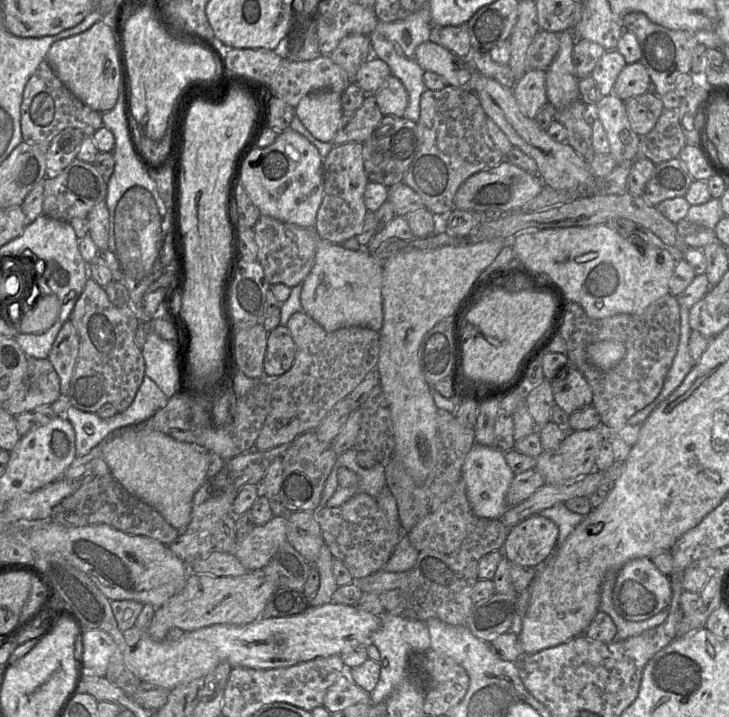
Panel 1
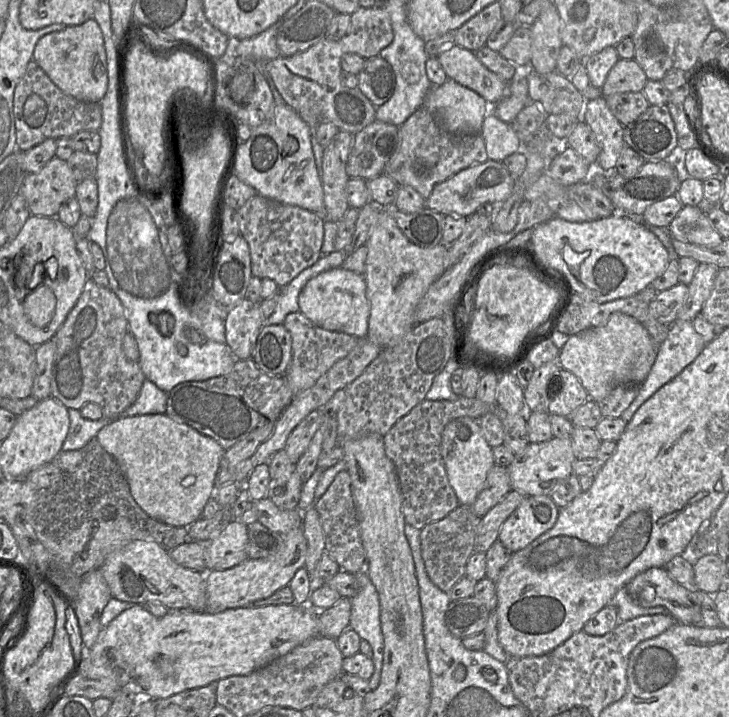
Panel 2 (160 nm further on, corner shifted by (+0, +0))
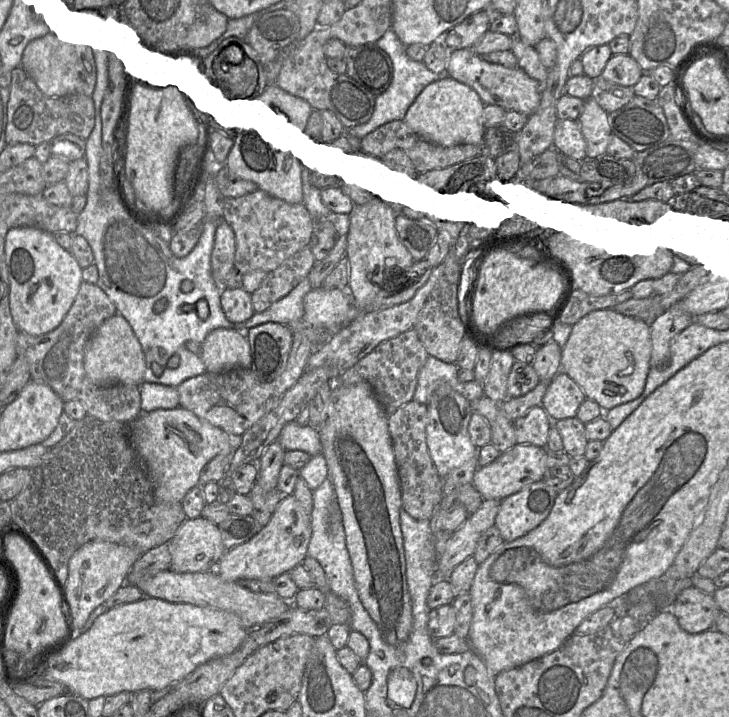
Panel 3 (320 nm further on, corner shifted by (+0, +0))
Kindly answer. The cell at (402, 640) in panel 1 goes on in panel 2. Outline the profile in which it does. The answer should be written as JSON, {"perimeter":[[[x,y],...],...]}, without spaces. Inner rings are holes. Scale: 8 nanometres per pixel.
{"perimeter":[[[367,572],[355,573],[360,590],[351,598],[349,628],[353,629],[361,639],[366,640],[373,651],[374,672],[369,682],[372,688],[380,683],[384,656],[384,640],[380,622],[380,601],[378,592]]]}

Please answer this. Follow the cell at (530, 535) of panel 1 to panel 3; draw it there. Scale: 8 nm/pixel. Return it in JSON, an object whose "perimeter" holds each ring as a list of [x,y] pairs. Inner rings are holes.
{"perimeter":[[[538,481],[502,499],[495,526],[503,540],[511,542],[538,527],[548,517],[557,494],[543,481]]]}

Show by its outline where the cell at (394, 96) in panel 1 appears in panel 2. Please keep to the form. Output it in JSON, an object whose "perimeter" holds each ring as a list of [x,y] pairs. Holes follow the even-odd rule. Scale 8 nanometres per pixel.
{"perimeter":[[[379,55],[365,59],[357,80],[359,90],[376,108],[391,98],[396,85],[392,66]]]}

